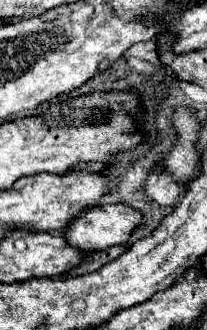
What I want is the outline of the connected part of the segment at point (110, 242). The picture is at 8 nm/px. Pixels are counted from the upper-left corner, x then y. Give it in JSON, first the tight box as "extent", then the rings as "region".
{"extent":[66,203,144,251],"region":[[[114,203],[114,205],[98,205],[92,207],[84,213],[80,213],[66,231],[66,239],[70,245],[82,249],[82,251],[100,251],[100,249],[108,249],[114,245],[124,245],[130,235],[134,233],[136,227],[140,227],[144,223],[144,217],[140,211],[132,209],[126,203]]]}

